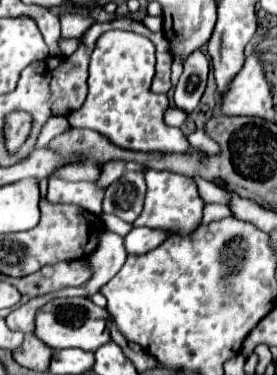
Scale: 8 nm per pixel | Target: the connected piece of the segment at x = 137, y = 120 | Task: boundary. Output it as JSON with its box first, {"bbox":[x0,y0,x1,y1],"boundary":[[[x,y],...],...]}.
{"bbox":[68,29,192,153],"boundary":[[[112,29],[100,35],[90,57],[88,97],[80,111],[68,115],[72,127],[86,127],[112,139],[118,147],[142,153],[188,153],[192,145],[180,129],[164,123],[168,109],[166,95],[150,93],[154,77],[154,45],[132,31]]]}

